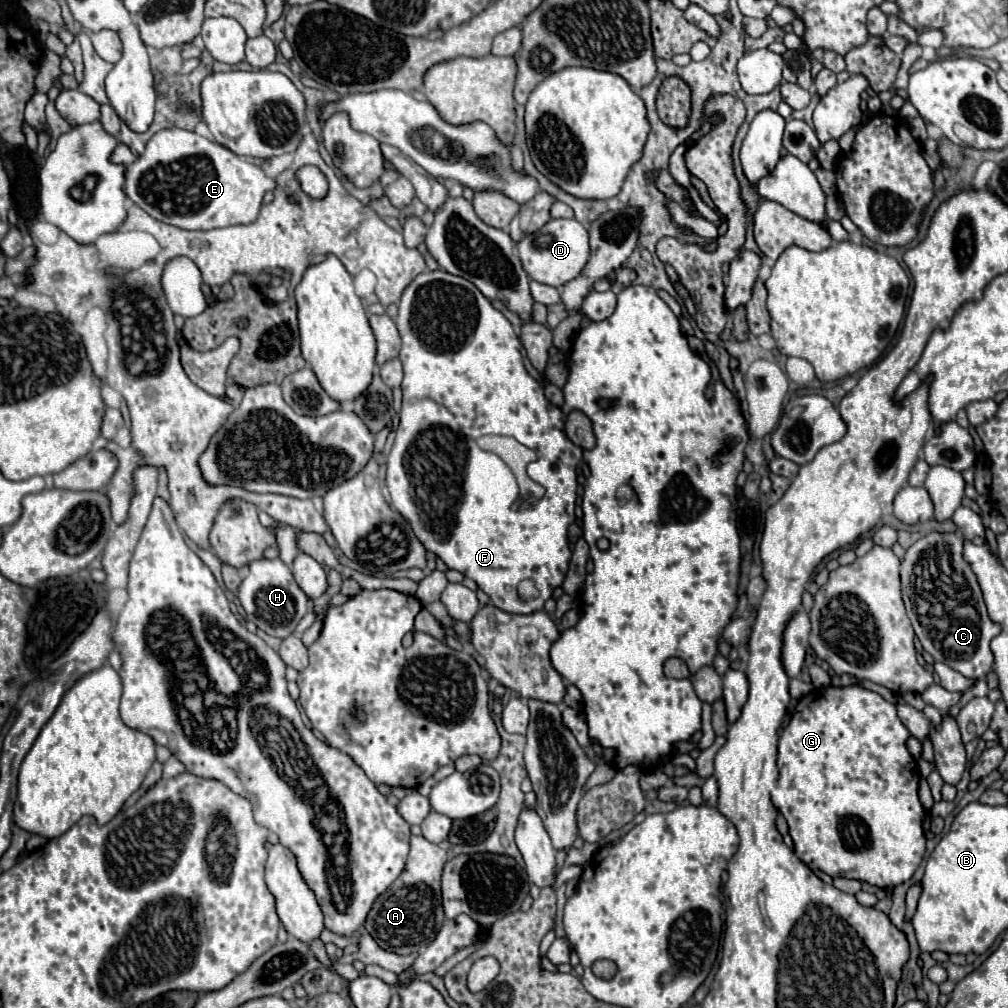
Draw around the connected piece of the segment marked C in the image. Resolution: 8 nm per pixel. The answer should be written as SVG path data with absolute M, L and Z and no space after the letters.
M931 531L915 541L901 561L901 597L921 647L967 679L985 679L993 669L989 641L1001 627L989 619L977 575L963 559L963 535Z

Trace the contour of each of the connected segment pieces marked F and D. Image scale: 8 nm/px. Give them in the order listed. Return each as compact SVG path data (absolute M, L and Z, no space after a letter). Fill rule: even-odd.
M429 271L429 273L421 273L417 275L417 279L413 279L413 283L403 291L401 295L401 303L399 303L399 315L397 315L397 329L399 329L399 335L401 335L401 353L399 353L399 359L403 363L403 371L405 371L405 377L403 377L403 409L399 413L401 421L399 421L399 427L397 427L397 433L395 433L395 443L393 443L393 449L387 457L387 489L391 493L391 505L401 513L401 517L411 525L415 537L423 543L423 547L427 551L431 551L433 555L437 555L449 569L455 569L459 573L463 573L465 577L473 579L481 591L485 591L491 599L491 603L507 613L533 613L533 611L539 611L543 609L543 603L551 597L553 589L559 587L565 579L565 573L567 573L567 565L569 565L569 559L571 559L571 549L569 549L569 541L567 541L567 529L569 525L575 521L575 499L577 499L577 465L579 461L583 459L583 449L577 447L565 433L563 429L563 411L559 407L555 407L553 403L547 401L547 397L543 395L543 387L527 373L525 365L523 365L523 357L521 357L521 343L511 327L511 323L503 317L503 313L499 313L483 295L481 291L477 291L477 287L473 287L473 283L469 283L467 279L461 279L461 277L455 277L455 275L449 275L445 271ZM481 435L509 435L509 437L515 437L519 443L527 445L529 449L533 449L537 453L537 459L531 461L527 465L527 475L545 487L545 497L531 509L531 511L523 511L523 507L519 509L519 505L511 507L507 505L507 501L499 499L499 497L491 497L491 483L489 479L481 479L481 477L487 477L487 451L479 449L477 445L477 437ZM525 579L531 579L535 581L535 587L539 591L539 595L531 601L525 601L519 597L517 593L517 587L521 581Z
M551 219L535 235L527 235L525 239L521 239L517 251L523 269L529 273L531 279L543 285L563 287L565 283L573 281L589 261L589 233L575 219Z

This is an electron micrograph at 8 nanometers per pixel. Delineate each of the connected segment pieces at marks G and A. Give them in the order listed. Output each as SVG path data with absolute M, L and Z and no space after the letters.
M829 685L799 699L789 725L779 737L779 777L771 801L787 819L795 853L805 865L831 877L859 879L881 889L913 877L925 853L925 809L917 797L917 763L905 745L909 737L911 733L897 717L895 705L865 687Z
M411 837L405 871L399 875L395 885L389 887L389 891L377 897L365 921L367 933L379 943L379 947L399 955L409 955L427 947L435 939L445 919L441 907L441 871L445 863L447 851L429 843L425 837Z

